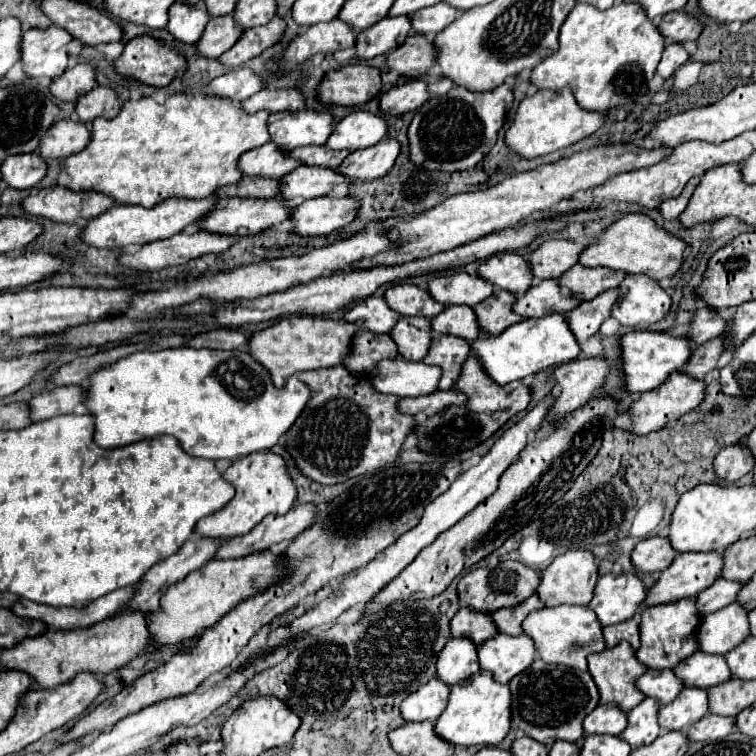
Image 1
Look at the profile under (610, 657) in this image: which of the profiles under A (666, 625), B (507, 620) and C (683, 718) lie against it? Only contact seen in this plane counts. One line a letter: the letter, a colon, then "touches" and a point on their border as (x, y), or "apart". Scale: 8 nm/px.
A: touches (639, 661)
B: apart
C: apart

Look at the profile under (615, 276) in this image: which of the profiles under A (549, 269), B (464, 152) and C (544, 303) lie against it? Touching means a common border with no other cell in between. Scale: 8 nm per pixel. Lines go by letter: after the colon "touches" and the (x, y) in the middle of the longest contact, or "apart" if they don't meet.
A: touches (567, 269)
B: apart
C: touches (569, 292)

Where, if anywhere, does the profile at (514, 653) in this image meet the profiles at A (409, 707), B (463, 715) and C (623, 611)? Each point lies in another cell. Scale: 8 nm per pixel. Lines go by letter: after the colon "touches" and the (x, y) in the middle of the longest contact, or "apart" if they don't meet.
A: apart
B: touches (492, 677)
C: apart

